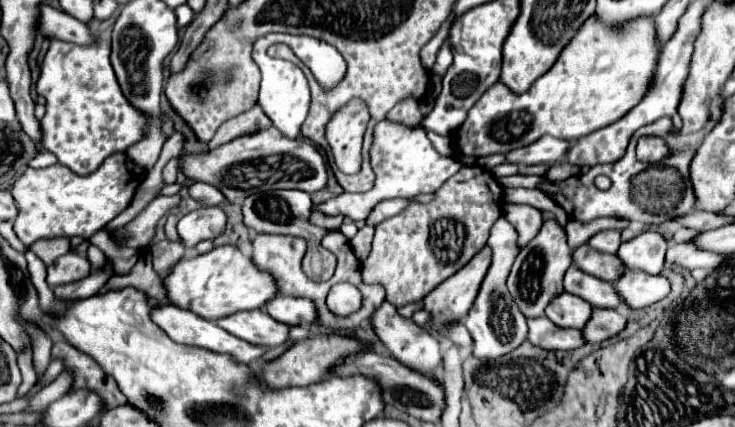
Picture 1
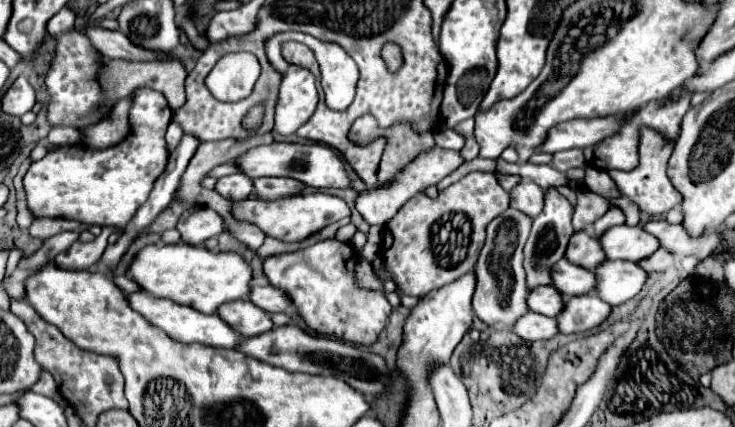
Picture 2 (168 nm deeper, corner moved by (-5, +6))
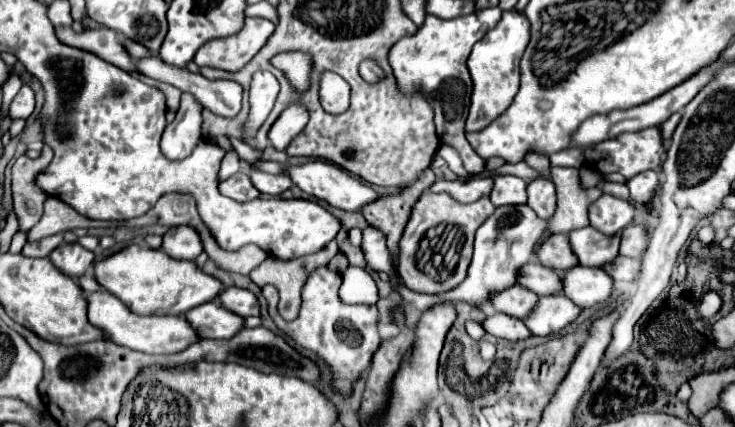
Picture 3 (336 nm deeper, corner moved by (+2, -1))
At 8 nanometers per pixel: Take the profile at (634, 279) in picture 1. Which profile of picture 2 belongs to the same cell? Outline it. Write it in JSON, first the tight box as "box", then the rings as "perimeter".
{"box":[595,261,647,307],"perimeter":[[[607,261],[603,267],[597,267],[595,273],[599,275],[597,295],[613,307],[639,295],[647,281],[647,271],[627,261]]]}

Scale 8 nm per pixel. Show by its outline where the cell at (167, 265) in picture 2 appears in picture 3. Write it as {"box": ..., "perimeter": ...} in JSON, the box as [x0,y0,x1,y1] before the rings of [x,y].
{"box":[94,246,224,316],"perimeter":[[[126,246],[120,252],[94,264],[96,282],[110,294],[120,298],[136,314],[180,316],[190,308],[214,300],[224,288],[216,278],[198,270],[194,262],[176,262],[168,258],[162,250],[152,250],[148,246]]]}

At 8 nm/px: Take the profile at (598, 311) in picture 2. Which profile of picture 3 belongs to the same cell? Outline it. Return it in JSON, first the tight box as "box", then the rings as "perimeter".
{"box":[524,294,580,336],"perimeter":[[[550,294],[538,298],[534,310],[526,316],[524,324],[536,336],[550,336],[568,326],[578,314],[580,308],[564,294]]]}

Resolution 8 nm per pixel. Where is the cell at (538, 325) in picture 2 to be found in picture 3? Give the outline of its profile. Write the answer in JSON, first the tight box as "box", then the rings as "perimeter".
{"box":[482,314,528,340],"perimeter":[[[490,314],[484,322],[482,322],[482,328],[496,336],[496,338],[504,338],[504,340],[522,340],[522,338],[528,338],[528,330],[524,326],[522,320],[516,320],[512,316],[506,316],[506,314]]]}

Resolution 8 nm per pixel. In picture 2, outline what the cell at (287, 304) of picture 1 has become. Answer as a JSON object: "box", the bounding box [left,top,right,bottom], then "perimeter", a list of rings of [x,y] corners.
{"box":[249,285,293,313],"perimeter":[[[271,285],[253,287],[249,299],[267,313],[285,313],[293,307],[291,297],[283,289],[277,289],[277,287],[271,287]]]}

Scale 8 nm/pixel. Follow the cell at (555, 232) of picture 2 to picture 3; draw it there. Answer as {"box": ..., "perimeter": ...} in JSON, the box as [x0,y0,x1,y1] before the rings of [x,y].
{"box":[528,178,556,218],"perimeter":[[[536,178],[528,184],[528,206],[540,214],[540,218],[550,218],[556,208],[556,190],[552,180]]]}

